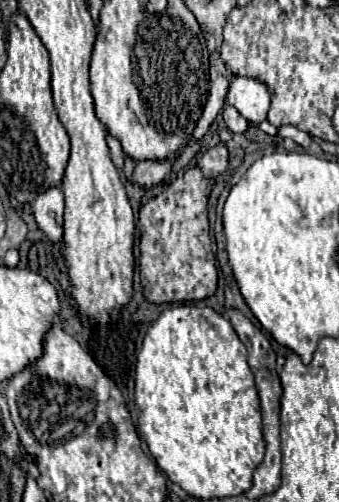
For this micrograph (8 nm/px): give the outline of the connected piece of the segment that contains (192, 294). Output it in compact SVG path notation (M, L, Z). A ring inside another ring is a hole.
M224 144L208 148L200 158L200 166L182 174L180 188L162 192L140 208L140 282L148 302L198 302L216 292L218 270L210 242L208 180L225 172L228 161L229 152Z

